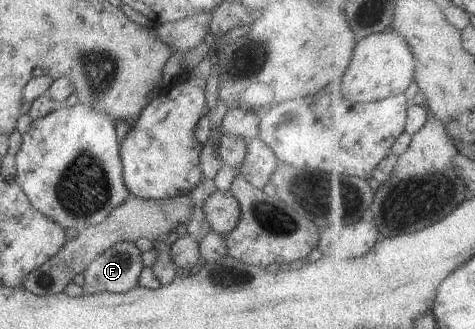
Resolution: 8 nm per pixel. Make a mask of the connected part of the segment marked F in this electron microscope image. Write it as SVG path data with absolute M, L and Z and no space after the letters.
M133 242L116 243L87 264L82 293L125 293L137 286L143 269L141 253Z

